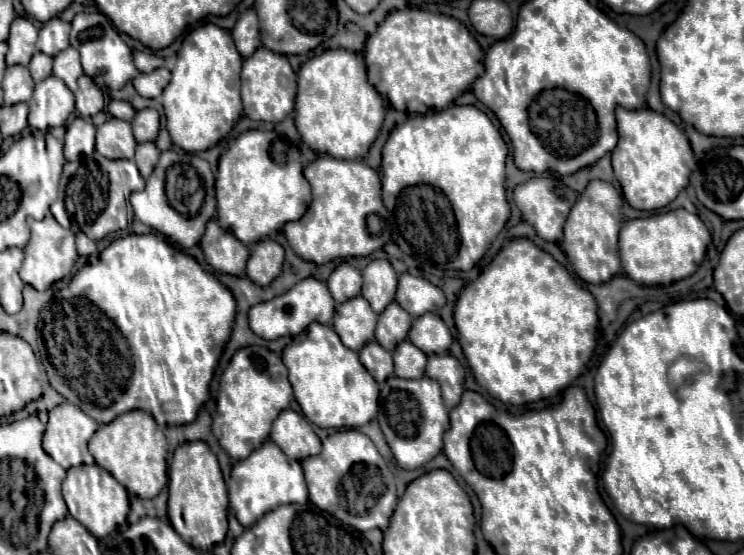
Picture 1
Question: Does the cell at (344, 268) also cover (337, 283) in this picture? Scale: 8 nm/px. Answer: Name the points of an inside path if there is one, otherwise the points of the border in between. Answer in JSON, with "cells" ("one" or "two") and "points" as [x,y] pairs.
{"cells":"one","points":[[337,282]]}

